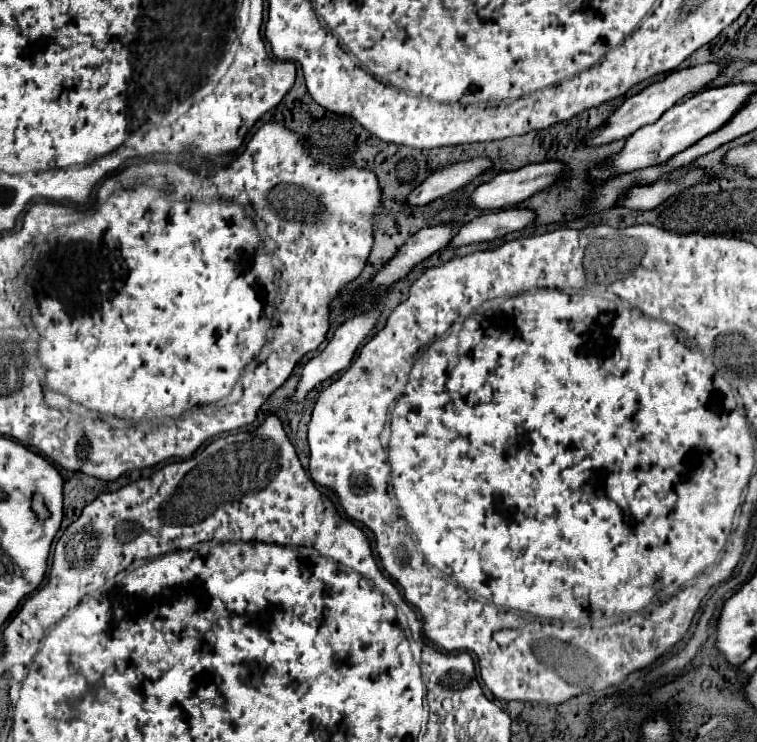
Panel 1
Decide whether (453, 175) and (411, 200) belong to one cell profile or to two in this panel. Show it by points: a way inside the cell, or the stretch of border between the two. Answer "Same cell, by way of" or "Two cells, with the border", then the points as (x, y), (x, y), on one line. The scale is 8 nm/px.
Same cell, by way of (416, 201)

